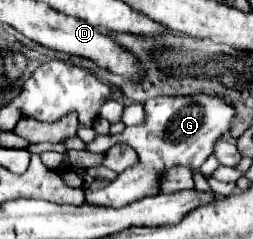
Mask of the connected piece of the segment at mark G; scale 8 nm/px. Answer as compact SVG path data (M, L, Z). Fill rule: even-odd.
M159 96L145 102L145 122L127 126L121 134L97 134L93 142L85 144L87 150L105 150L113 144L129 144L139 154L139 164L119 174L117 180L97 188L85 190L85 202L93 206L121 208L145 196L159 194L159 176L171 166L199 168L211 156L215 142L229 134L233 120L233 106L219 96Z

